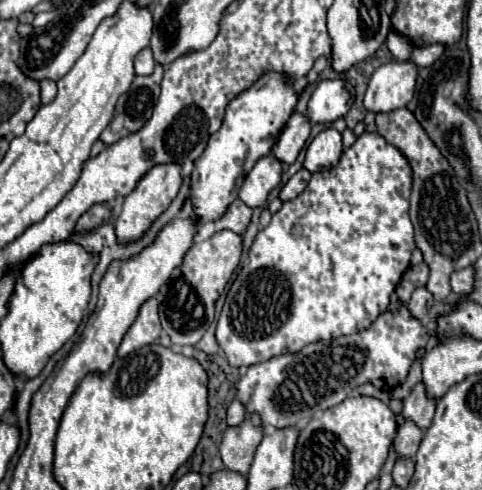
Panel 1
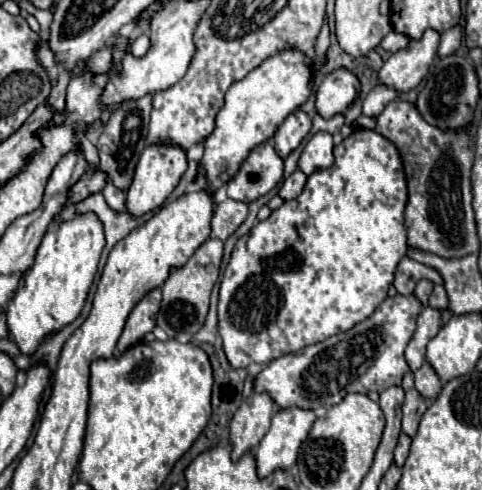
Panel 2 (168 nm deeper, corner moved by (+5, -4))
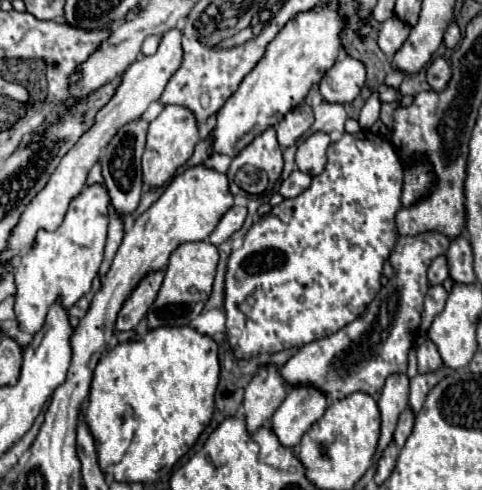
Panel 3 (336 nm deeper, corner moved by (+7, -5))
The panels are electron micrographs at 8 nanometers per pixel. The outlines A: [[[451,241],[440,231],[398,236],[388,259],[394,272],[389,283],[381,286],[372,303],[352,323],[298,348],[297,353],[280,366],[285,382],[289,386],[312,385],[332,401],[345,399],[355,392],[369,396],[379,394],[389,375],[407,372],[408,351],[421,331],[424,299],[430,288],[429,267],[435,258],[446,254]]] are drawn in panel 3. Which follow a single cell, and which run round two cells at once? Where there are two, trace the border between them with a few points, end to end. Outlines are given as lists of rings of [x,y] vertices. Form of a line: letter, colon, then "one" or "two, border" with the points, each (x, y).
A: one

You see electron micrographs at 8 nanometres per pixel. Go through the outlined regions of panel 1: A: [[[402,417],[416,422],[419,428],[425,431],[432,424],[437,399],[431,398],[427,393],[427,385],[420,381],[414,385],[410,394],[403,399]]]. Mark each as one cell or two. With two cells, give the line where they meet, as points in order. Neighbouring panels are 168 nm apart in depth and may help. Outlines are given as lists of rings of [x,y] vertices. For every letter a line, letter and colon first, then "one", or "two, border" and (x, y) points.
A: one

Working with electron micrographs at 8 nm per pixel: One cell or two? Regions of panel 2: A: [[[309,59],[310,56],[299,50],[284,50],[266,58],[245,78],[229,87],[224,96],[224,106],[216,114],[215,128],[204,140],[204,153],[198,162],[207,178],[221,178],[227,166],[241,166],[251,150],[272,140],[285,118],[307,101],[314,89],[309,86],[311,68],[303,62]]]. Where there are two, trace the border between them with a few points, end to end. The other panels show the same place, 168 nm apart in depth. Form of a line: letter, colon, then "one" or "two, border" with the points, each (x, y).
A: one

